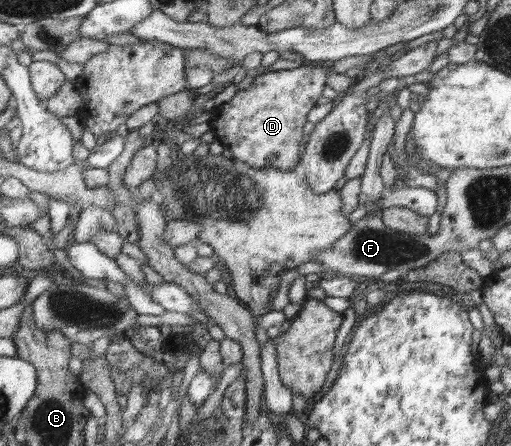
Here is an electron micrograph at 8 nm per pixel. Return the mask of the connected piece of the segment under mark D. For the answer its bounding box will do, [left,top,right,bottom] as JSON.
[210,62,328,171]

